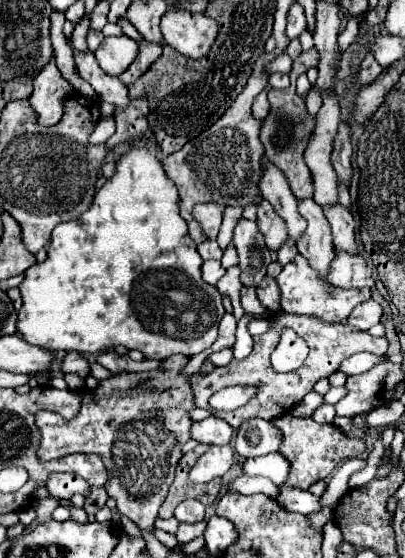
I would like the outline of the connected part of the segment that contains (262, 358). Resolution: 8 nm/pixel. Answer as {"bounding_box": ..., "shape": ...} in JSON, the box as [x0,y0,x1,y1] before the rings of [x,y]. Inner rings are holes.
{"bounding_box":[191,312,387,428],"shape":[[[279,312],[271,322],[275,322],[275,328],[267,334],[261,334],[261,336],[253,338],[255,340],[253,352],[247,358],[243,358],[243,360],[233,358],[227,366],[221,366],[221,368],[215,366],[207,374],[197,372],[195,376],[191,376],[191,388],[193,388],[193,398],[195,398],[197,408],[209,410],[213,416],[225,420],[233,428],[239,428],[245,420],[255,418],[255,416],[265,418],[265,420],[273,420],[279,414],[289,412],[299,400],[303,400],[303,396],[313,390],[317,380],[329,378],[333,372],[337,372],[345,358],[349,358],[357,352],[373,352],[373,354],[385,354],[387,352],[387,338],[385,336],[383,338],[373,338],[369,332],[353,330],[347,324],[325,324],[325,322],[319,322],[319,320],[309,318],[309,316],[297,316],[297,314],[287,314],[287,312]],[[283,326],[291,326],[309,346],[309,356],[307,356],[305,364],[301,368],[297,368],[293,372],[285,372],[285,374],[275,372],[271,362],[269,362],[271,352],[279,344],[279,330]],[[237,384],[257,384],[259,394],[249,404],[245,404],[243,408],[237,408],[233,412],[217,412],[217,410],[209,408],[209,398],[217,390],[223,390],[227,386],[237,386]]]}

